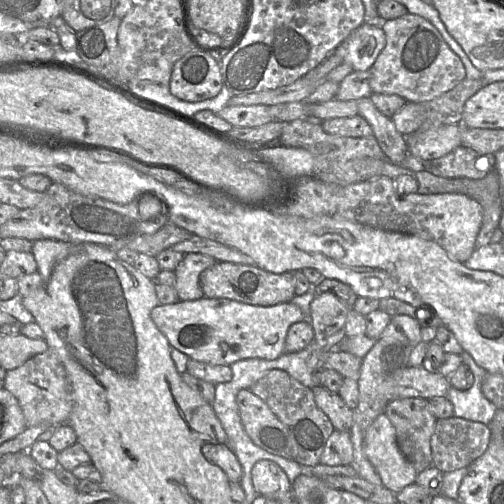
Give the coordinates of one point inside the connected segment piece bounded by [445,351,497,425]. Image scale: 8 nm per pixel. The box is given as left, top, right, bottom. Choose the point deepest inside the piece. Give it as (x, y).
(471, 404)

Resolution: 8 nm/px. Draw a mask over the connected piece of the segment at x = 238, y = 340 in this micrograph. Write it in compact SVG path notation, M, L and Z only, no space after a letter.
M207 298L157 305L151 319L169 344L180 352L211 365L226 365L248 359L273 360L284 352L287 332L294 323L305 320L301 308L293 302L258 306L229 299Z

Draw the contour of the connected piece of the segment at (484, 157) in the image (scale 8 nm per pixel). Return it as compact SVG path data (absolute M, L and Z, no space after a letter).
M460 145L444 156L431 160L424 160L410 155L407 148L407 156L404 160L404 164L401 166L408 168L412 172L428 171L445 178L481 179L491 170L496 169L496 158L494 154L480 153L472 148Z

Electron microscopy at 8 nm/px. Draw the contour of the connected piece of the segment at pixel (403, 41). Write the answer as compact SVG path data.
M408 13L384 22L386 45L370 68L372 93L396 94L406 102L422 103L441 96L466 78L461 59L427 19Z

